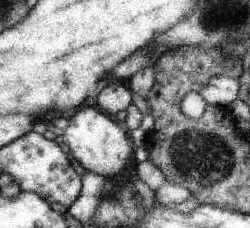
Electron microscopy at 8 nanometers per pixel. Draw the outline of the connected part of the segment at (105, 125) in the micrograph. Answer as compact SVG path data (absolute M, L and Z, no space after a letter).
M79 105L75 115L69 118L69 125L64 131L61 138L66 143L67 149L87 172L110 179L119 171L123 171L123 167L131 161L133 149L127 133L123 131L123 127L119 127L119 123L113 123L111 117L101 113L97 107Z

